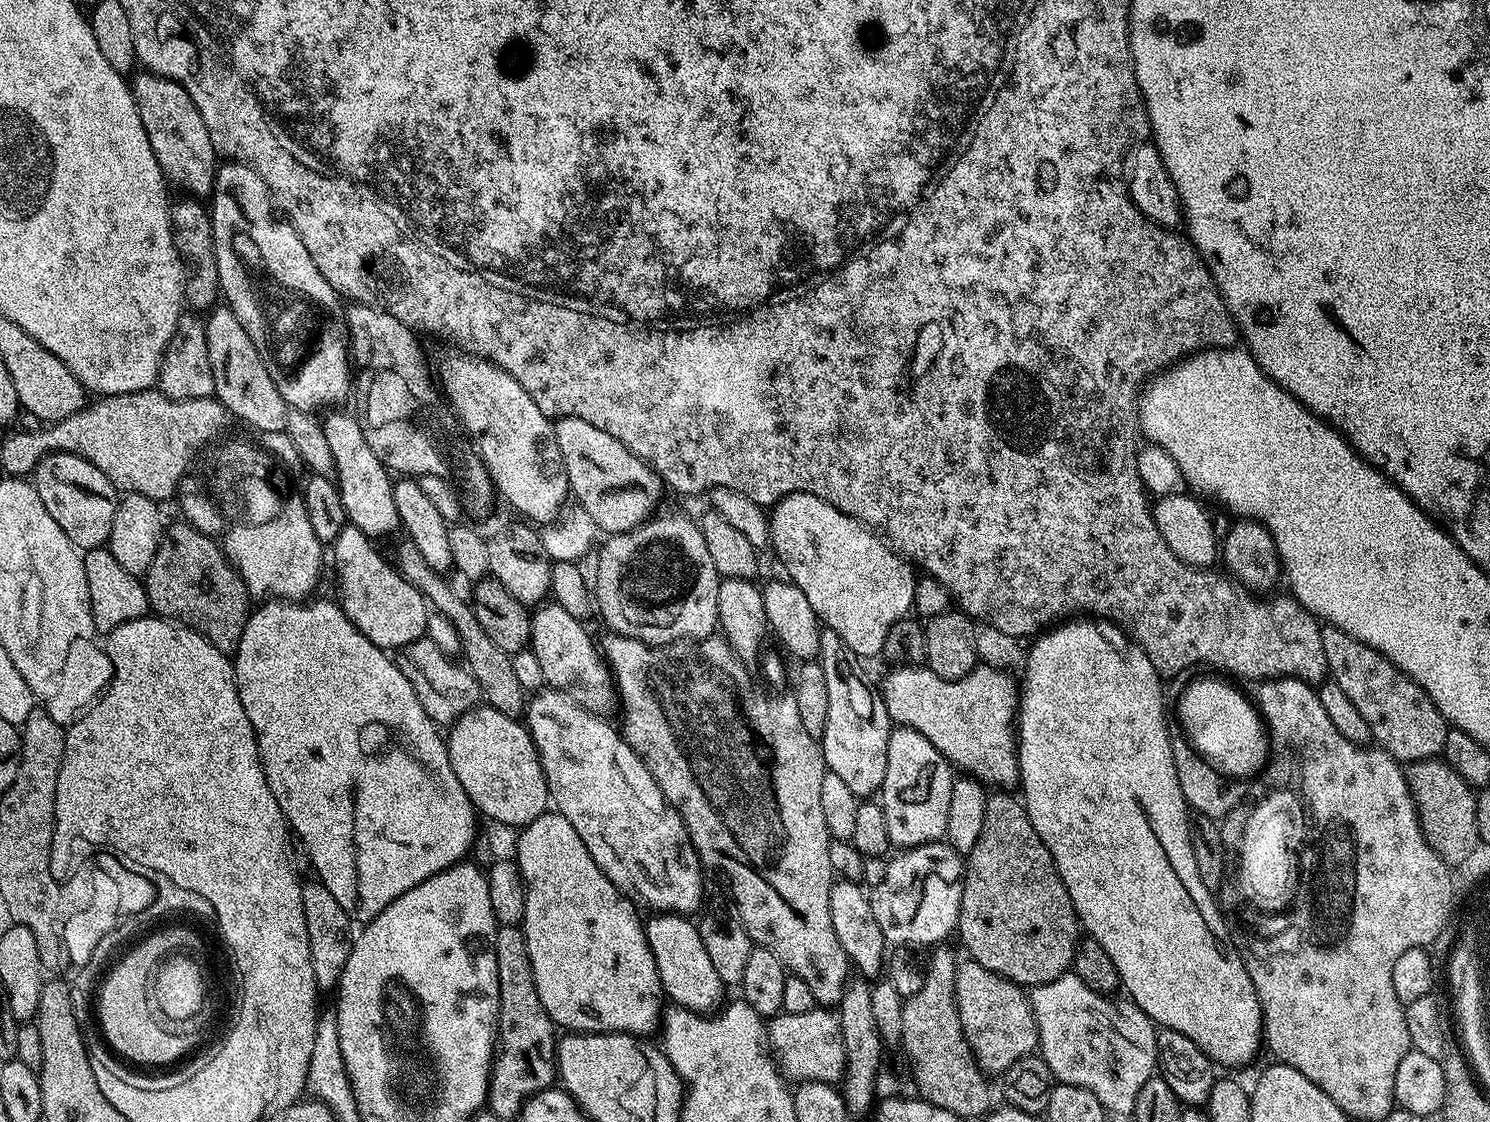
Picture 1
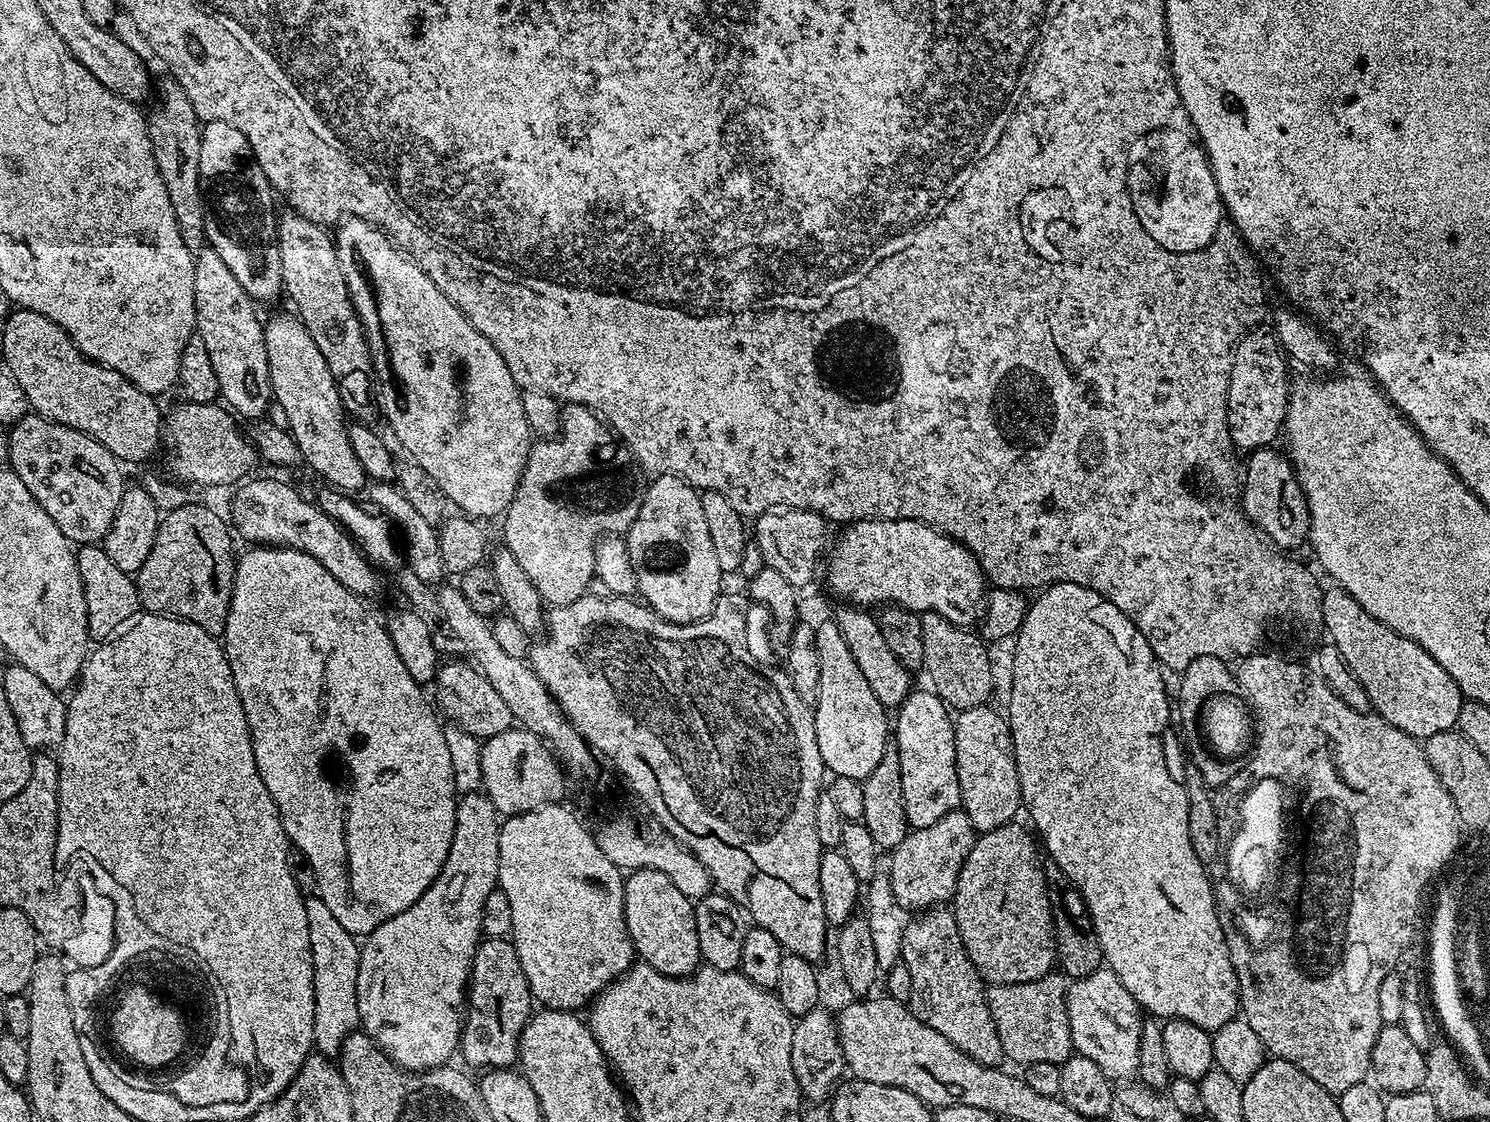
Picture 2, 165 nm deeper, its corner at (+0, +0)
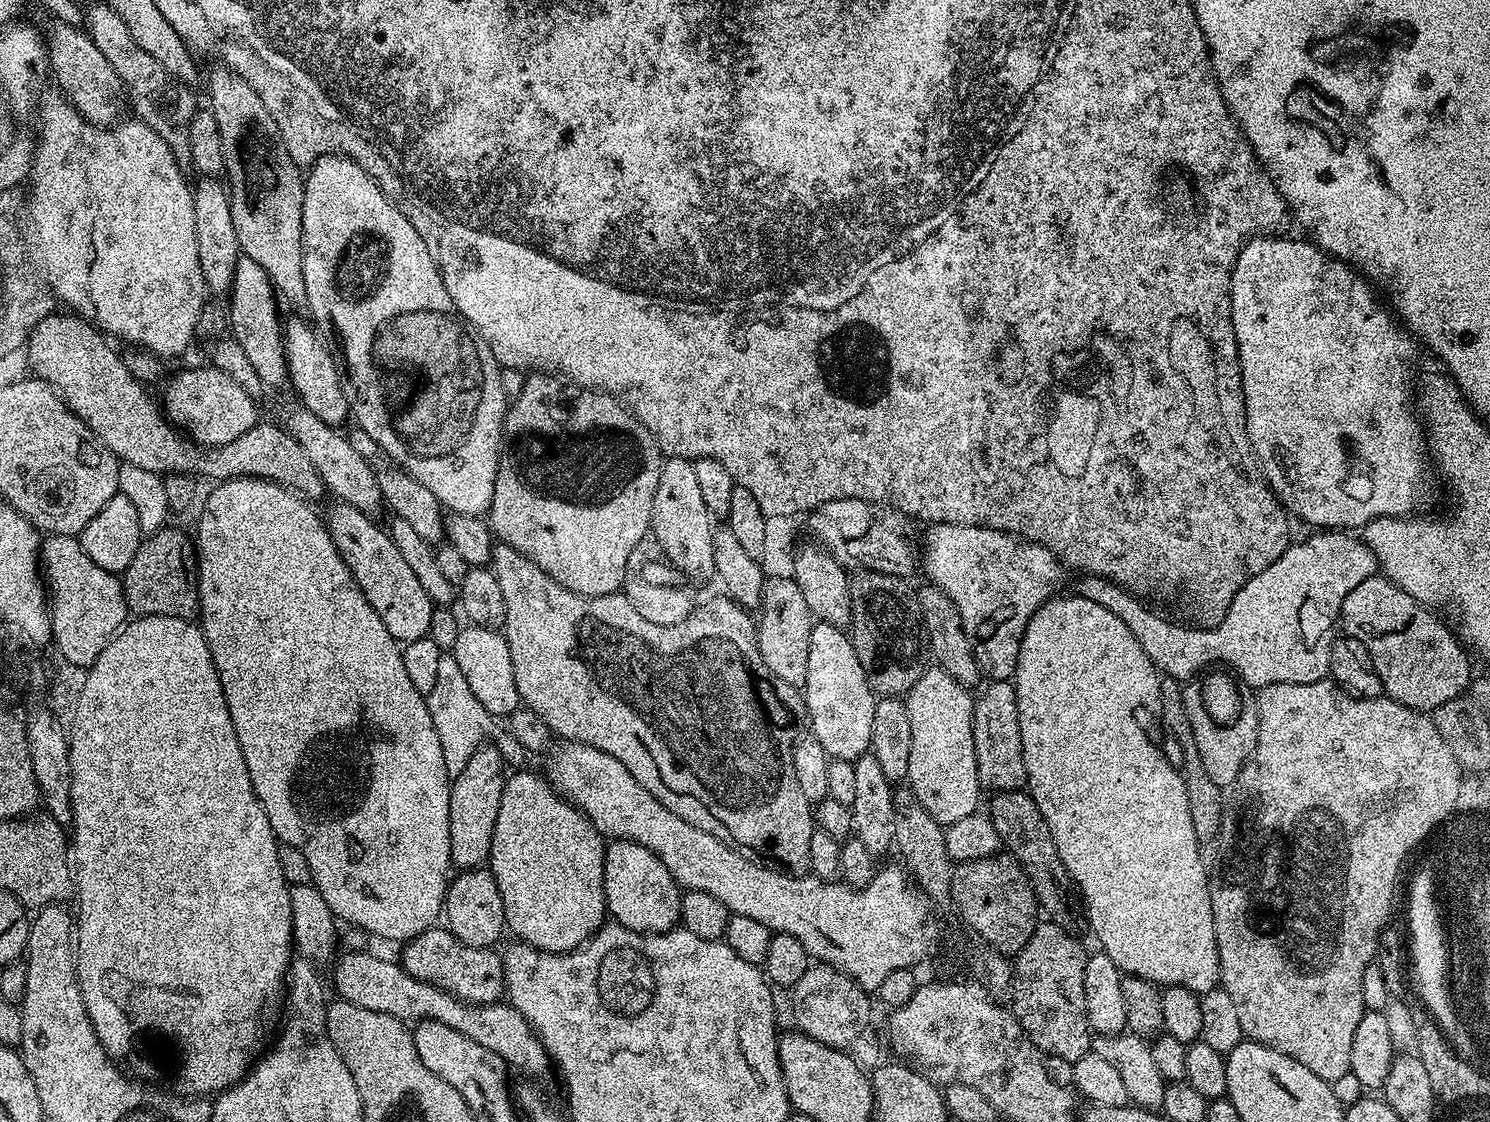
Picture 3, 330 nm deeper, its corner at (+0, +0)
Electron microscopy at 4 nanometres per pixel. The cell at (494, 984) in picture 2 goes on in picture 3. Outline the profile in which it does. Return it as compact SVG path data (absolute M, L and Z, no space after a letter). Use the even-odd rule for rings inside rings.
M433 926L403 945L402 966L414 978L424 980L467 1004L499 1004L505 999L504 961L492 948L466 946L447 927Z

